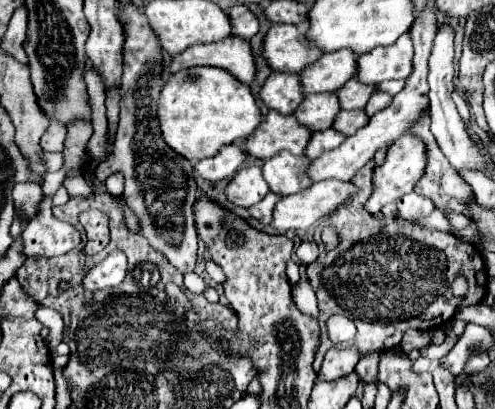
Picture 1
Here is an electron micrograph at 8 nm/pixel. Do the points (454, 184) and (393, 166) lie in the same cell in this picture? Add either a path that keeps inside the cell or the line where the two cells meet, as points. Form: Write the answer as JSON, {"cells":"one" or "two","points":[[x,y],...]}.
{"cells":"two","points":[[408,135],[421,139],[424,142],[424,145],[426,145],[426,159],[428,159],[424,174],[414,187],[414,191]]}

